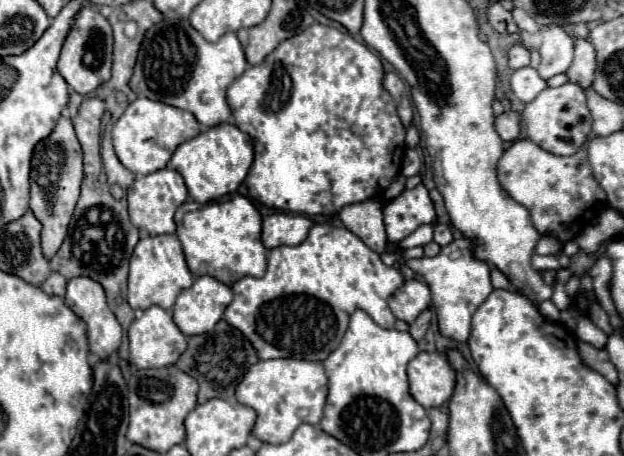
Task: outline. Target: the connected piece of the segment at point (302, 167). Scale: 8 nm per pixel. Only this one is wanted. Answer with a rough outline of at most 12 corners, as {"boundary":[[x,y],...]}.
{"boundary":[[312,24],[230,88],[248,194],[334,216],[400,172],[380,58]]}

